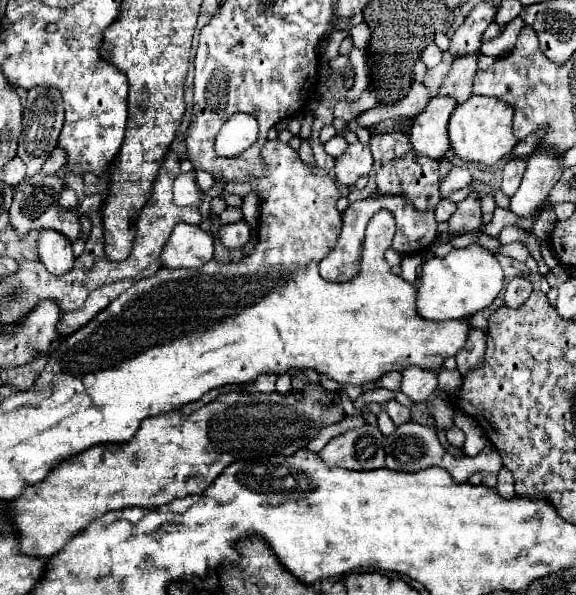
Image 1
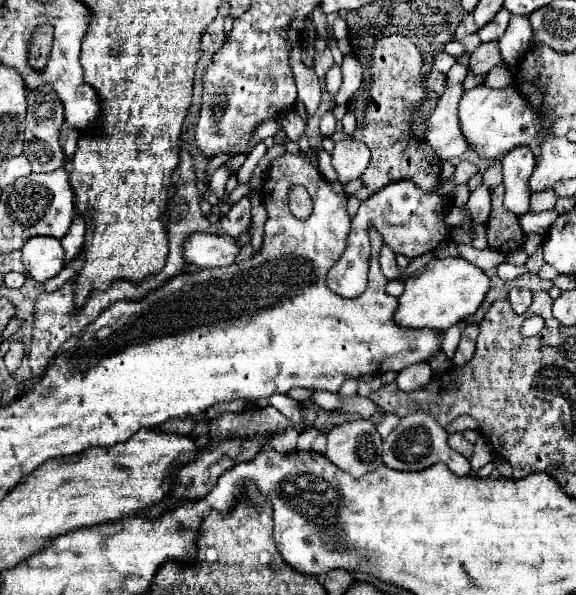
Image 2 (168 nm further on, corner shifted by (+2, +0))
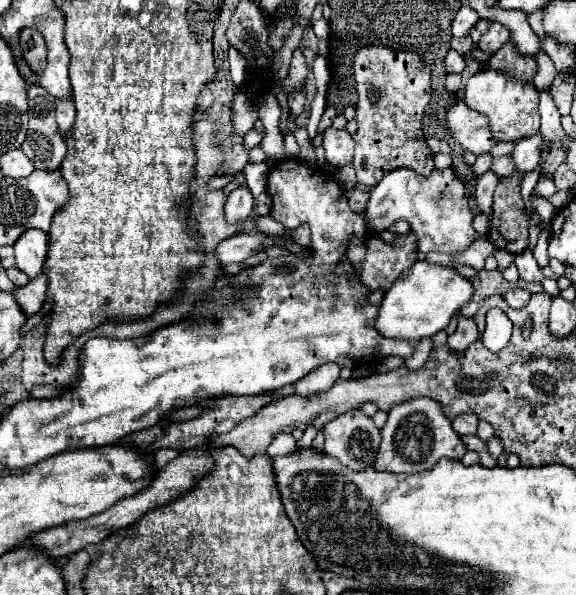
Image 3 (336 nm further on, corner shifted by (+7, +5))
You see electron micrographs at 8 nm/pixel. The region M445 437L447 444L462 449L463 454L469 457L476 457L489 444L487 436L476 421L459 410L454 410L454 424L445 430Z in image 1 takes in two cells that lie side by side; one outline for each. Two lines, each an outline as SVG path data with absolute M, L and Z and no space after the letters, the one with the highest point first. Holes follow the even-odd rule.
M454 410L454 425L465 433L466 441L462 447L463 454L476 457L489 444L487 436L484 435L484 431L476 421L459 410Z
M454 424L450 429L445 430L445 437L447 437L447 444L456 447L456 449L462 449L466 441L465 433Z

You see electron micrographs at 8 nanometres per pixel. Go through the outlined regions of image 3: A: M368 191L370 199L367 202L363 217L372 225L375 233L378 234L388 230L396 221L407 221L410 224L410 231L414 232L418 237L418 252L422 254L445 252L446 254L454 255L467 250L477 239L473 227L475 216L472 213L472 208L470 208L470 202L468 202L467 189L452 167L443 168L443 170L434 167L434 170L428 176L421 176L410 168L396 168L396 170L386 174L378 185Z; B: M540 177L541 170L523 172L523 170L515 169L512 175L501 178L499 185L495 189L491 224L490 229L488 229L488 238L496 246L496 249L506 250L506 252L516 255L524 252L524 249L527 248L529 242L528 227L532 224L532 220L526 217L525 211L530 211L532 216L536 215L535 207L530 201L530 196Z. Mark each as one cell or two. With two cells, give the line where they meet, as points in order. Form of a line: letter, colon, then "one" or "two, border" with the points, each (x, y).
A: one
B: two, border (525, 172), (519, 184), (519, 193), (526, 209)

